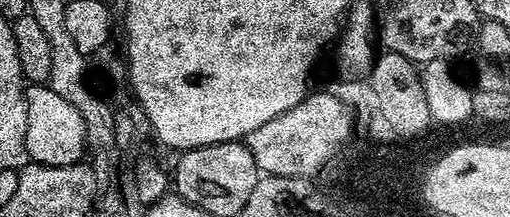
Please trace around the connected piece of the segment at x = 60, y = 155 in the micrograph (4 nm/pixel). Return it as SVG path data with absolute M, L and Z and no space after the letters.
M30 85L26 88L26 104L28 105L28 129L26 130L26 153L31 163L40 165L56 165L72 167L83 162L82 154L87 154L86 130L84 117L80 117L80 109L72 105L60 93L53 91L48 85Z

